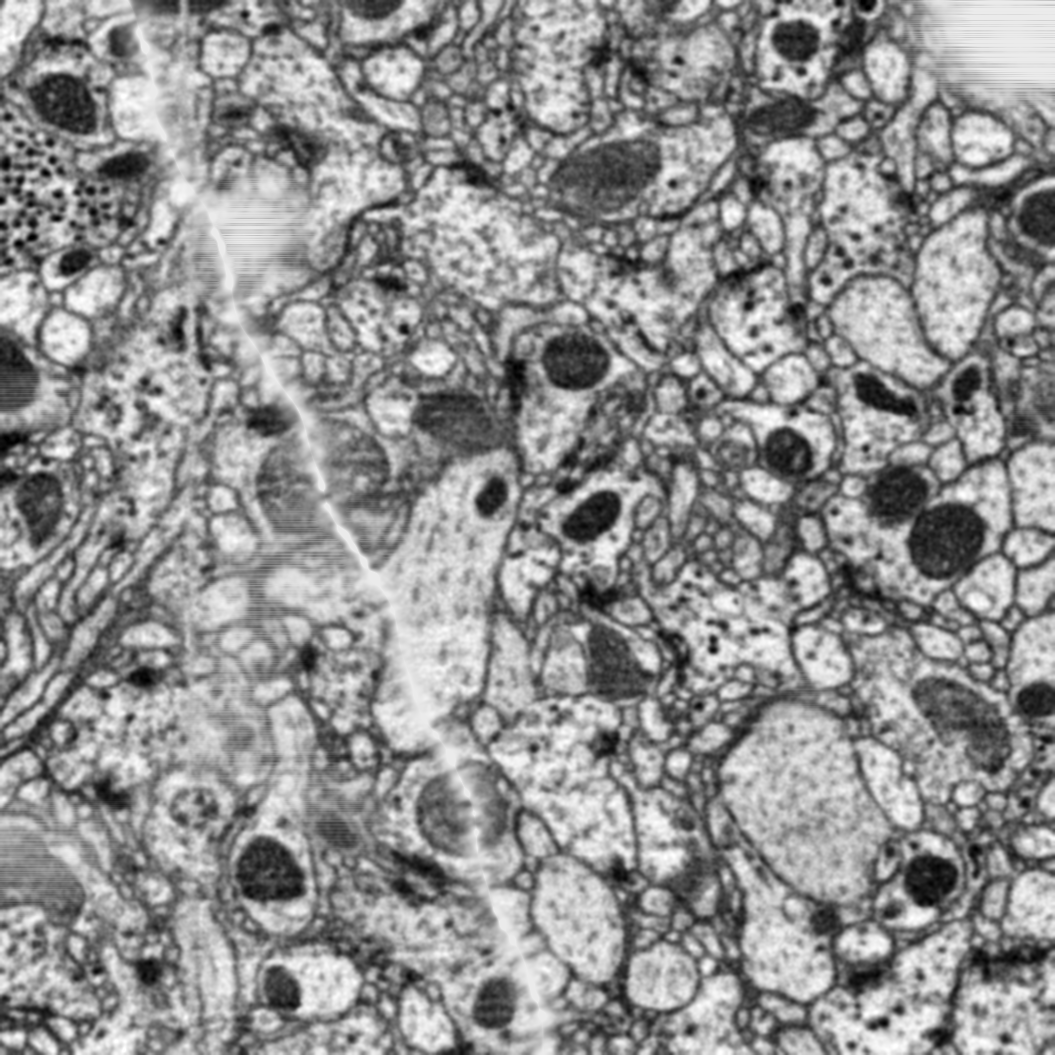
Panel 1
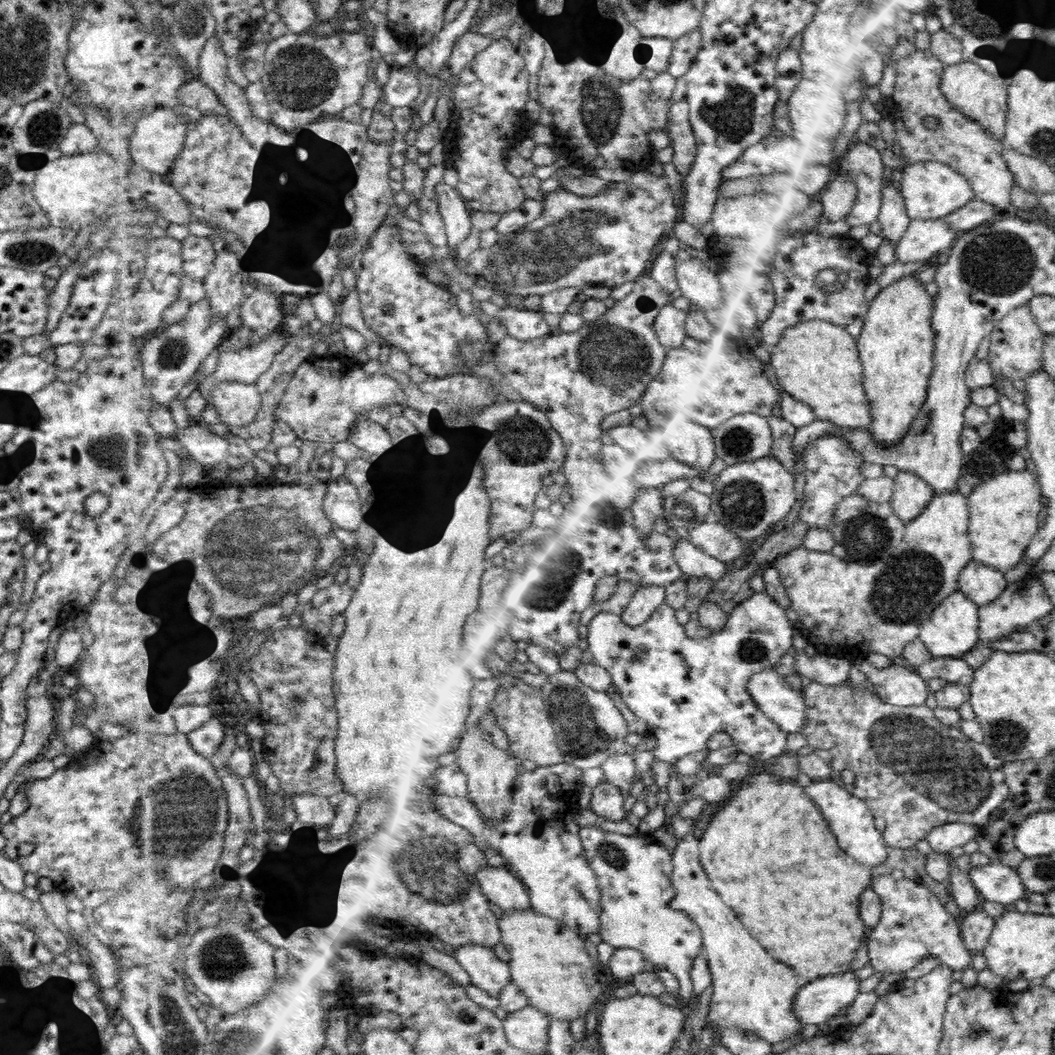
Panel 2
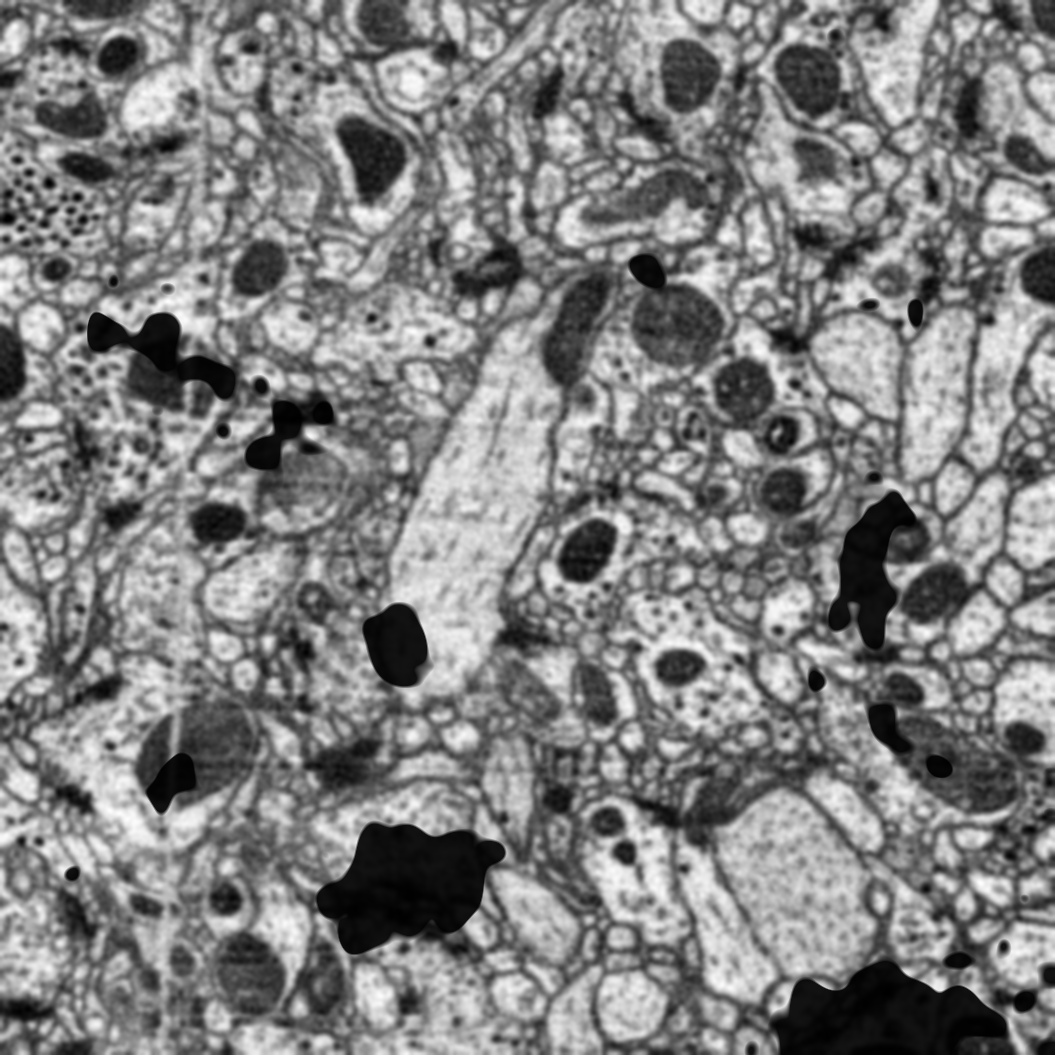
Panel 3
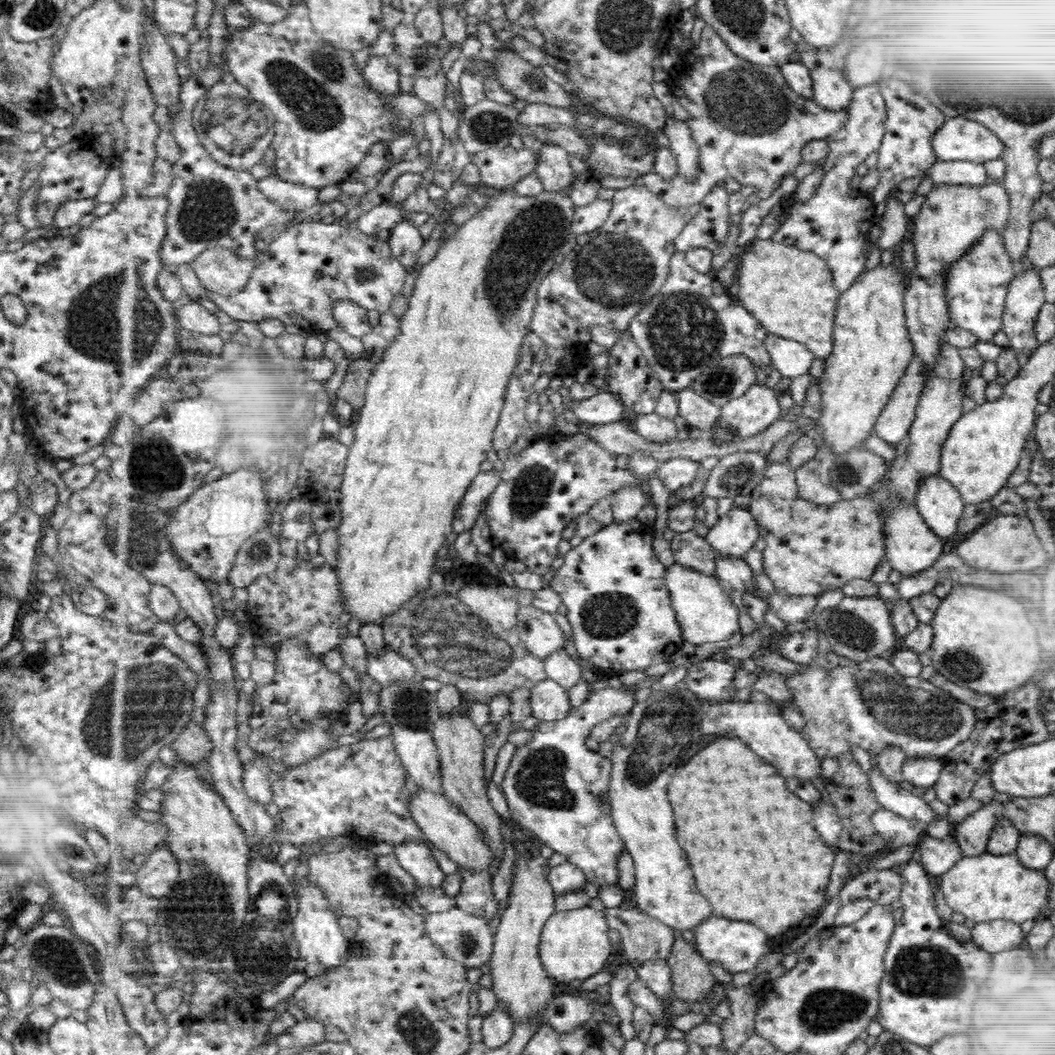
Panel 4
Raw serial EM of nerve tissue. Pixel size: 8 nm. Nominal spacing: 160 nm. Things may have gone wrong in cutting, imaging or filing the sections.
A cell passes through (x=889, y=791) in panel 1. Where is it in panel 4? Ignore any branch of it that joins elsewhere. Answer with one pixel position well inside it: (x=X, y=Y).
(x=762, y=727)

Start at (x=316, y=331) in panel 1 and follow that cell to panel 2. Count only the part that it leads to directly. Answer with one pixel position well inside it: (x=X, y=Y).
(x=236, y=404)

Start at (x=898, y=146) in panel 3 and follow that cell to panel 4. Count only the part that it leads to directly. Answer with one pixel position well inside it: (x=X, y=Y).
(x=865, y=65)

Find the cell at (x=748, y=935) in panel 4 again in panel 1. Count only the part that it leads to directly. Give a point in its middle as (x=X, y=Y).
(x=870, y=943)

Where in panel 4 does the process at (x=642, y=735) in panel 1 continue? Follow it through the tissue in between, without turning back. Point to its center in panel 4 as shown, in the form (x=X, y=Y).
(x=550, y=702)

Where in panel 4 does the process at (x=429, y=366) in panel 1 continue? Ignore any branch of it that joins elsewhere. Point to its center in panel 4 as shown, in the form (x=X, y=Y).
(x=349, y=317)

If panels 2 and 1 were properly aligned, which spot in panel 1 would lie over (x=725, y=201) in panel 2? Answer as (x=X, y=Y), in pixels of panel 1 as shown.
(x=787, y=130)

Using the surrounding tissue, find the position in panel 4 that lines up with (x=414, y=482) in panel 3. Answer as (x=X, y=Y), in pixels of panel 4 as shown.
(x=354, y=430)

